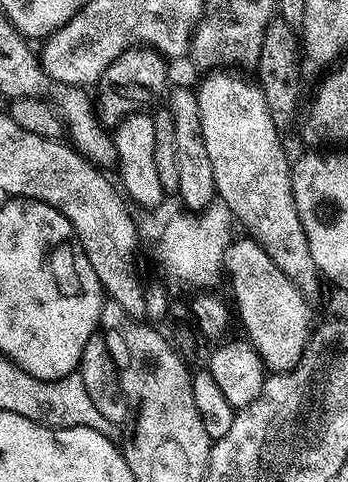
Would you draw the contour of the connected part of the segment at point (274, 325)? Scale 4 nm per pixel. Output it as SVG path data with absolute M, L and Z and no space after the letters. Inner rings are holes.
M233 239L228 247L226 272L232 275L232 296L236 299L240 320L248 331L247 343L256 349L265 369L273 373L289 372L300 361L308 345L313 327L312 316L308 313L309 301L296 288L296 283L274 266L270 254L266 254L256 240L243 239Z

